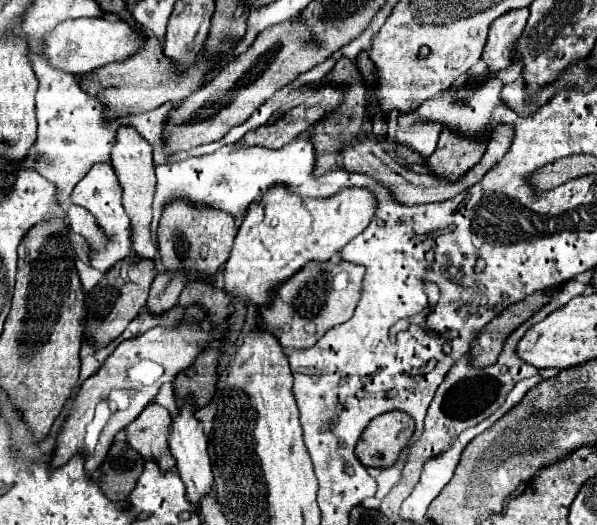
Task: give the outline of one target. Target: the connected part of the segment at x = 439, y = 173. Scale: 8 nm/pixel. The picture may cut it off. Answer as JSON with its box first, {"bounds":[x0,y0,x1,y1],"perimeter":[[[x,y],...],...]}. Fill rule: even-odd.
{"bounds":[426,129,484,181],"perimeter":[[[442,129],[436,151],[426,159],[428,173],[446,181],[458,181],[484,155],[484,141],[462,139],[450,129]]]}

